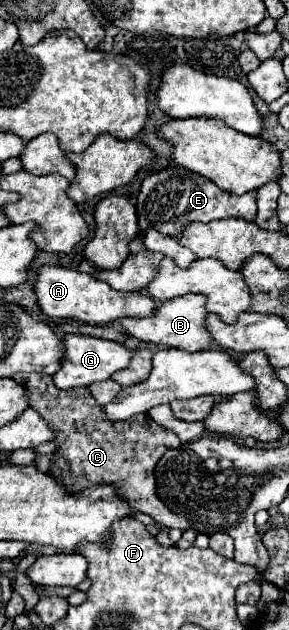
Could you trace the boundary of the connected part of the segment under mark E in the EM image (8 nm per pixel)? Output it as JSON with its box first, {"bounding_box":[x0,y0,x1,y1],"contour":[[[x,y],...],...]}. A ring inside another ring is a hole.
{"bounding_box":[138,167,256,237],"contour":[[[168,167],[158,173],[148,175],[142,181],[140,195],[138,195],[138,225],[140,231],[146,231],[150,227],[158,229],[164,235],[180,237],[184,227],[194,221],[210,223],[214,219],[228,219],[228,217],[240,217],[246,221],[256,219],[256,193],[244,193],[234,195],[228,191],[218,189],[210,179],[182,169],[182,167]]]}

